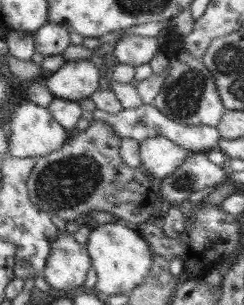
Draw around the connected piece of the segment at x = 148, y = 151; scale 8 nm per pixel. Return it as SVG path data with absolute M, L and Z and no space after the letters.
M147 138L139 146L143 170L157 180L173 174L187 159L188 154L185 148L167 138Z

